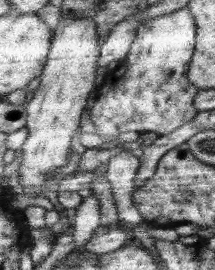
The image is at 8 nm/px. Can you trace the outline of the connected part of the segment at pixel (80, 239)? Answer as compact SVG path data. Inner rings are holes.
M95 195L87 196L82 204L76 208L74 223L70 226L70 232L75 241L75 249L82 248L94 235L95 229L101 225L100 202Z

